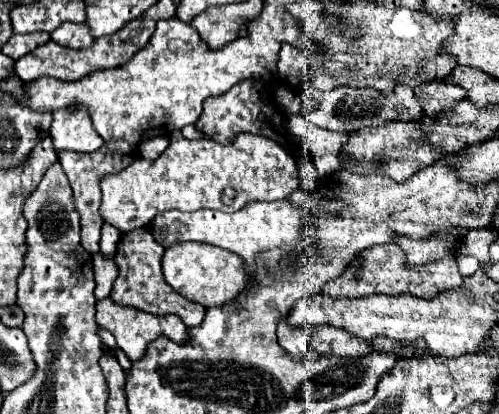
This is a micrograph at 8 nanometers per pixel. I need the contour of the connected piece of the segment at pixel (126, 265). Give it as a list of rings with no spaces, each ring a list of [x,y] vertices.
[[[148,228],[144,230],[132,230],[128,234],[122,234],[118,246],[116,246],[116,264],[118,264],[118,278],[112,286],[112,300],[124,306],[136,306],[140,310],[152,312],[152,314],[176,314],[182,318],[186,326],[198,326],[204,318],[204,306],[196,302],[188,302],[186,298],[180,298],[176,290],[172,290],[162,276],[162,254],[164,248],[152,240],[152,234]]]

